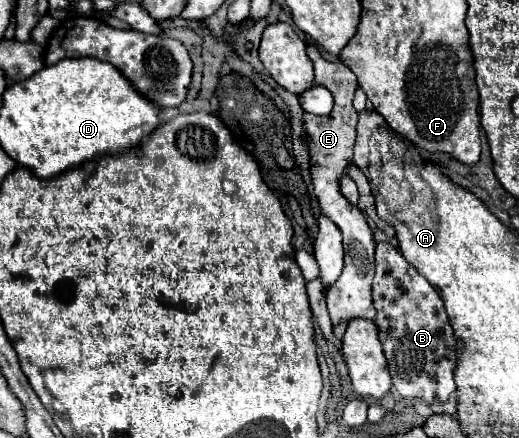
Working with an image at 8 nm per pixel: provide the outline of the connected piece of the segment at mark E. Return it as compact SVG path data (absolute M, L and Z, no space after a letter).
M308 46L308 56L314 62L316 72L316 84L326 86L334 96L334 110L328 116L316 116L316 114L302 114L306 140L304 146L310 154L310 174L314 184L314 194L318 196L318 208L322 216L328 216L342 232L344 238L344 270L340 278L328 288L326 292L326 304L332 318L332 324L338 326L344 320L352 318L376 318L376 310L372 306L372 278L374 278L374 234L368 226L364 214L348 204L344 194L340 192L340 176L348 172L348 166L352 164L352 152L354 152L354 138L356 138L356 124L358 114L352 106L358 82L350 68L346 68L342 62L328 62L320 56L320 52L314 46Z

